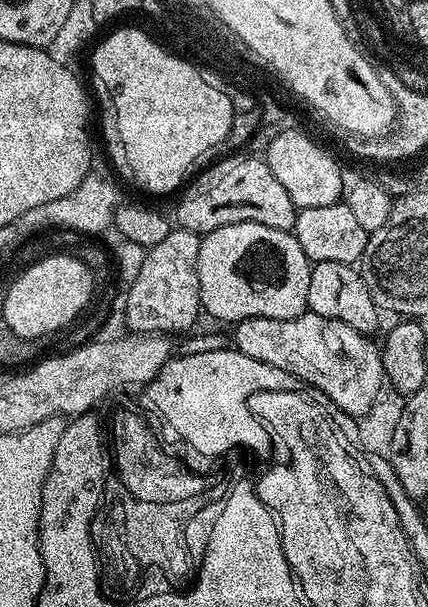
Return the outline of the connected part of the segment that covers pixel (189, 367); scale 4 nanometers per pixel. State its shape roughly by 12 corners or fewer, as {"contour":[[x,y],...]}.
{"contour":[[232,346],[173,355],[154,385],[175,428],[204,452],[271,453],[248,409],[294,374]]}

